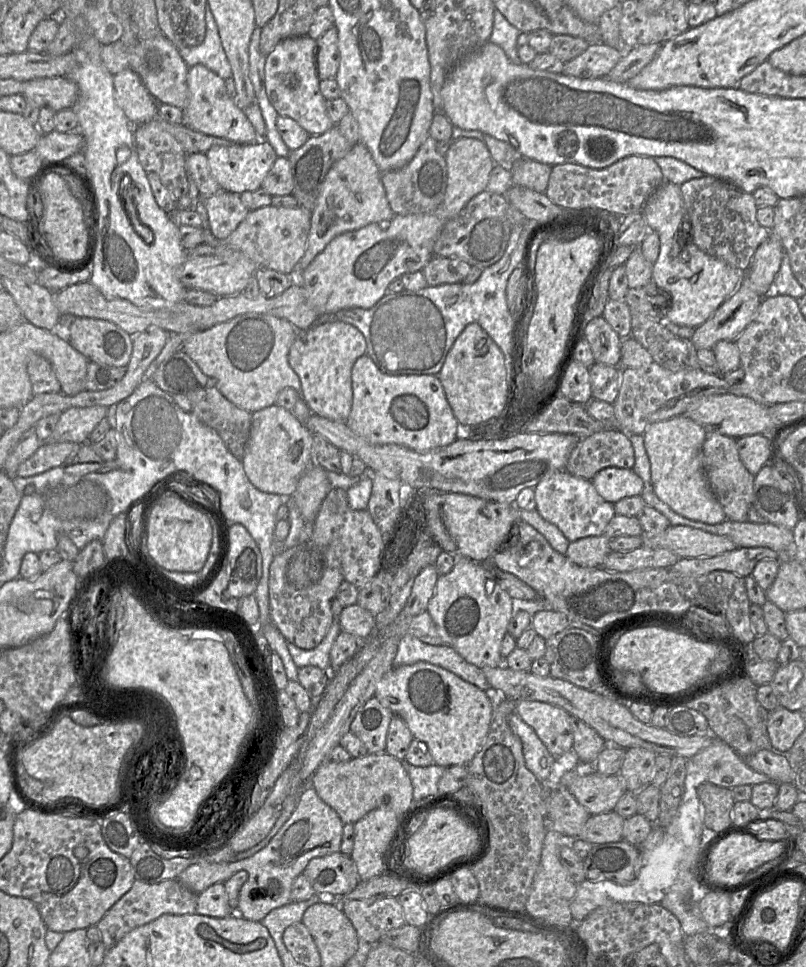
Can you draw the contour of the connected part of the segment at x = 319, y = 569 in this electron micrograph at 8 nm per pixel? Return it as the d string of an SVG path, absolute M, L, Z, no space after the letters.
M311 539L276 555L269 568L269 604L272 623L287 642L304 650L314 649L332 624L331 602L344 581L342 567L332 548L318 546Z

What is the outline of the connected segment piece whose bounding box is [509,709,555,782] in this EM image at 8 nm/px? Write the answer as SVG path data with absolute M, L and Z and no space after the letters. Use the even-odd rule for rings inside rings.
M516 709L509 716L509 725L522 742L526 767L538 781L547 781L555 757L549 752L535 731L521 719Z

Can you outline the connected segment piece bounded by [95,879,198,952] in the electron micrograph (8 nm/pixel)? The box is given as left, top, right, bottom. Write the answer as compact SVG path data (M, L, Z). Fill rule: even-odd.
M178 879L165 880L156 884L135 880L127 891L95 925L100 931L102 943L107 949L113 948L133 929L150 923L162 915L196 914L197 896L181 884Z

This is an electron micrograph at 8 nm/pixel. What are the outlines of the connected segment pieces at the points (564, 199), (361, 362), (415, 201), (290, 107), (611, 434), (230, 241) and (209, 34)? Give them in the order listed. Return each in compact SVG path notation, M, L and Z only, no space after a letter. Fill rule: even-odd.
M630 155L602 169L575 163L555 165L545 194L552 202L566 209L600 210L624 217L640 212L650 195L664 181L663 173L653 157Z
M364 354L357 358L355 363L353 364L351 370L351 381L352 381L352 406L350 414L346 420L347 426L357 435L361 436L371 444L375 445L384 445L384 444L397 444L409 449L412 449L417 452L427 452L431 449L440 448L447 446L454 442L457 438L461 436L462 426L459 424L457 419L455 418L453 411L446 399L443 386L437 375L388 375L384 374L379 370L379 368L375 365L373 360L367 355Z
M428 136L415 156L403 167L381 172L387 200L394 214L423 214L434 211L443 201L448 178L445 157L436 149L437 141Z
M309 36L287 38L266 56L265 90L280 116L295 120L309 135L321 135L334 126L326 110L326 99L320 91L316 63L317 42Z
M604 430L580 439L564 469L574 476L592 480L604 468L632 469L634 463L635 454L629 435L620 430Z
M265 206L249 211L246 218L223 243L246 254L258 268L281 273L293 273L304 256L311 228L312 211L301 206L294 208Z
M208 6L205 20L204 41L198 46L180 48L179 52L189 67L203 64L225 80L232 77L232 69L223 49L216 21Z

